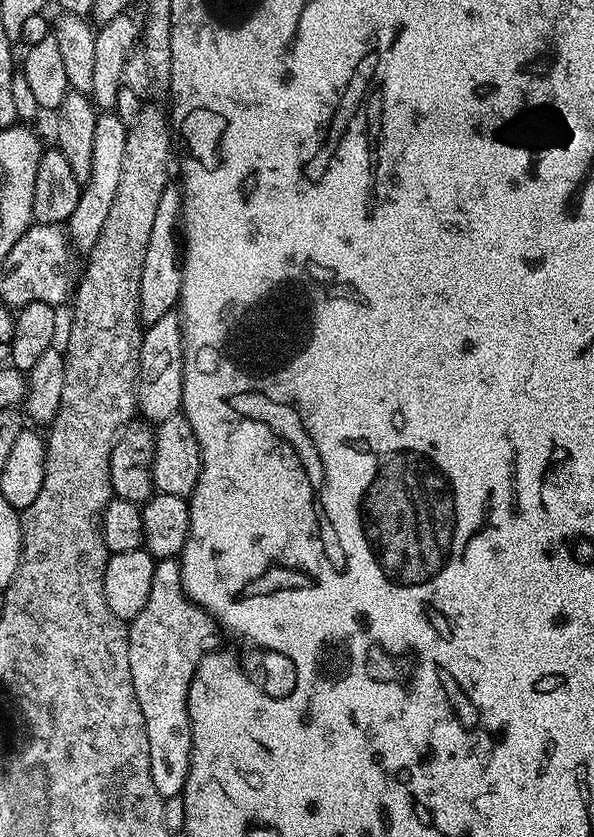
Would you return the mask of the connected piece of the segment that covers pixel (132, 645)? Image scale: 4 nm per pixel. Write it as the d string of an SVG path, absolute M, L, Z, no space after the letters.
M179 559L157 560L154 570L154 582L150 582L150 598L146 598L146 606L138 610L138 614L128 624L128 653L130 654L130 674L134 682L134 694L138 698L138 706L142 706L142 718L146 722L146 738L150 742L150 774L154 777L154 787L158 794L165 798L169 796L180 796L186 786L186 774L190 770L190 754L192 753L192 727L190 726L190 714L188 713L188 691L190 682L202 662L202 658L207 656L210 651L208 643L212 640L212 635L218 632L218 625L209 616L206 610L202 610L184 592L182 586L182 574L180 573Z

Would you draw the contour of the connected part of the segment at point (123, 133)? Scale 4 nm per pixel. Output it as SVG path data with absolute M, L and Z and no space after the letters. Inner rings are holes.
M114 110L101 111L96 117L92 179L81 187L78 206L74 206L74 214L70 214L66 225L69 241L77 253L87 254L94 242L98 242L98 234L102 234L110 206L114 206L114 194L118 194L118 181L122 179L122 162L126 159L128 129Z

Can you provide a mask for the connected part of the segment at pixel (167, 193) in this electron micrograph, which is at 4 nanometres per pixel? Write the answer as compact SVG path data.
M170 182L162 190L162 199L158 202L158 210L154 214L154 223L150 229L150 242L146 242L146 258L142 258L142 282L138 282L141 325L158 322L162 314L173 311L180 303L183 215L184 194L181 185Z

